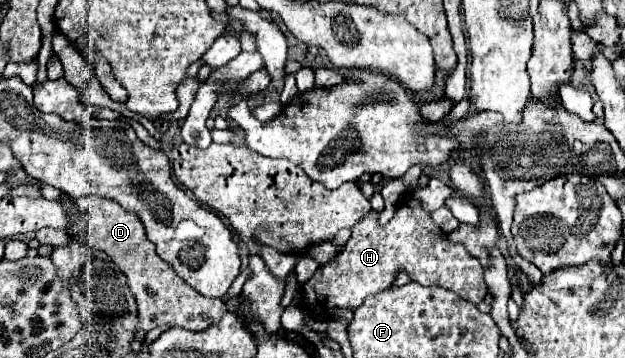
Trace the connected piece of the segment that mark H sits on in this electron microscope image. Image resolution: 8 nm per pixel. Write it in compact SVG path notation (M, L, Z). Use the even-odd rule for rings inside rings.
M412 192L396 208L386 226L380 226L378 218L380 212L370 210L366 218L354 224L348 244L330 262L318 266L308 282L298 284L304 306L308 306L312 312L324 314L328 314L332 306L356 310L368 296L390 288L398 272L406 272L410 280L424 286L448 288L474 304L484 300L488 294L484 268L474 256L468 254L464 244L448 240L446 232L432 222L430 212Z

